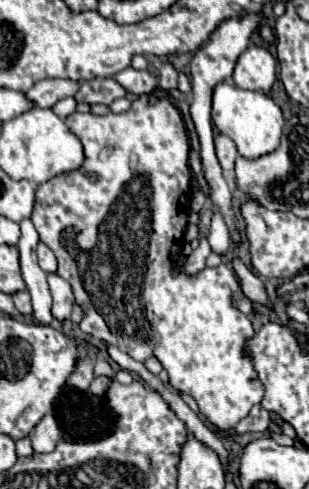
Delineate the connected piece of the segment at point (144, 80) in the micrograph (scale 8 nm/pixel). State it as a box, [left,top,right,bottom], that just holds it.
[116,68,156,94]

